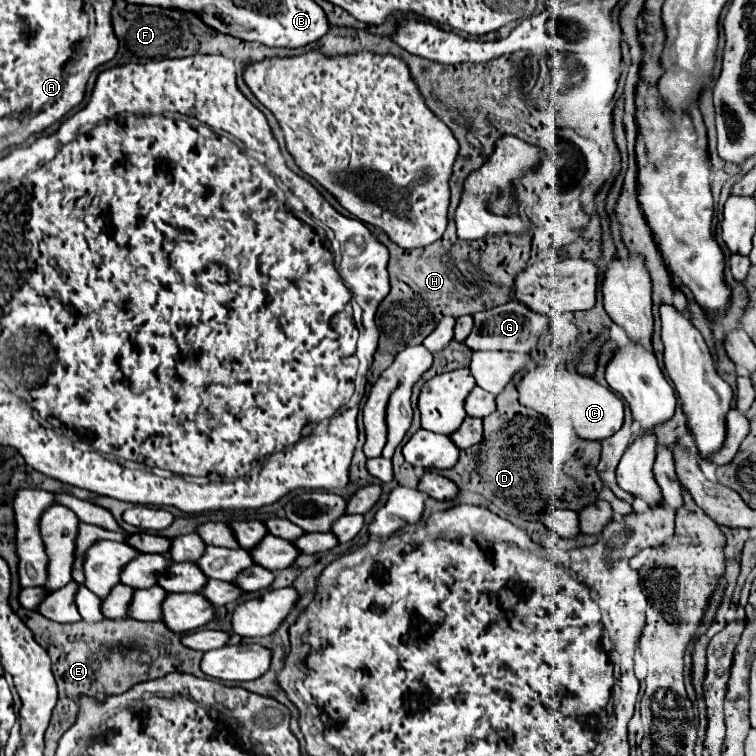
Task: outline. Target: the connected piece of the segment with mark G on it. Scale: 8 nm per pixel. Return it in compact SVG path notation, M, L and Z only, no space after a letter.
M508 301L504 305L498 305L494 309L482 311L474 315L474 327L470 335L464 339L464 345L472 351L516 351L516 353L528 353L548 331L548 317L532 313L530 309L524 309L524 305L516 301Z

